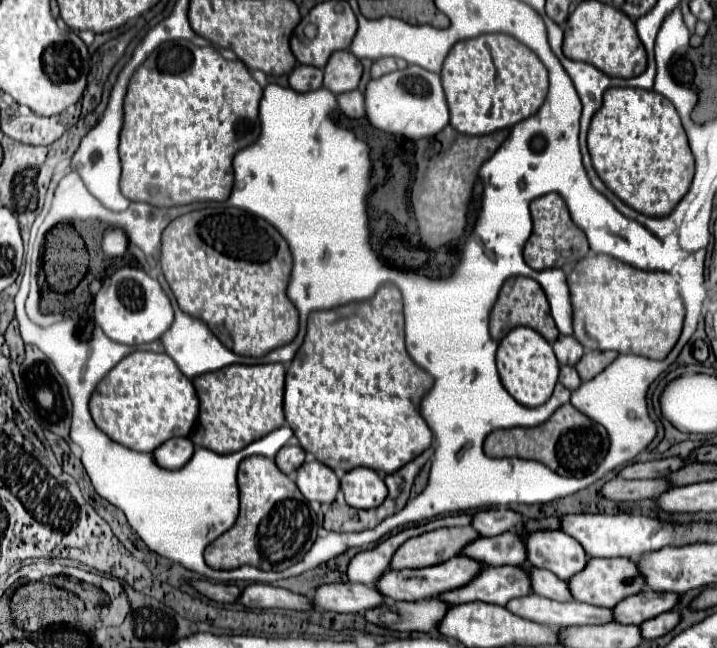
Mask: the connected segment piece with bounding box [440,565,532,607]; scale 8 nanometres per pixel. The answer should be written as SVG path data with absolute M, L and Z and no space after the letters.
M484 567L482 573L468 585L440 595L450 605L484 601L494 605L506 605L510 599L526 597L532 593L528 569L522 567Z

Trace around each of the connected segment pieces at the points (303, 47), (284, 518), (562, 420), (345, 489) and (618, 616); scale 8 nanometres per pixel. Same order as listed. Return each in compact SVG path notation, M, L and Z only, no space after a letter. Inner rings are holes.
M326 1L326 3L320 3L320 5L316 5L316 7L308 13L308 17L304 17L302 23L294 29L294 35L292 35L292 41L290 41L292 53L294 53L294 57L298 59L298 63L324 69L328 57L330 57L334 51L340 51L340 49L348 49L348 47L350 47L350 43L352 43L352 39L354 39L354 35L356 35L356 27L358 27L358 25L356 25L356 15L354 15L354 11L350 9L348 1ZM308 23L314 23L314 25L318 27L318 33L316 33L314 39L304 37L304 33L302 33L304 25L308 25Z
M254 455L240 463L238 487L240 515L232 529L206 547L206 563L212 569L236 569L242 565L252 565L260 567L262 571L284 571L302 561L306 551L310 551L316 541L318 521L314 519L316 515L308 507L296 483L276 467L274 459Z
M570 403L562 405L544 425L524 429L500 429L486 437L484 441L484 453L488 457L520 457L520 459L534 459L556 471L564 477L584 477L588 473L594 473L602 459L606 457L610 439L608 431L594 423L590 417L574 409Z
M358 467L342 477L342 493L350 507L374 509L386 499L388 489L374 469Z
M642 591L638 595L632 595L624 601L620 601L612 611L614 611L614 621L618 623L634 623L640 625L648 619L654 619L660 613L672 611L678 603L680 595L678 593L660 593L660 591Z

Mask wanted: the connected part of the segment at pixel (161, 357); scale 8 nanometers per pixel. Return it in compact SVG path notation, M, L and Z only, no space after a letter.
M134 351L96 387L90 399L94 423L114 441L134 451L152 453L172 437L188 437L198 419L200 401L192 381L166 353Z

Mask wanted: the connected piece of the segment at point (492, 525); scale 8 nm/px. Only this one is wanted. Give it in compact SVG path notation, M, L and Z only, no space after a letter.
M488 509L488 511L478 511L474 515L472 527L482 535L482 537L494 537L506 531L512 531L524 523L522 515L512 511L512 509Z

